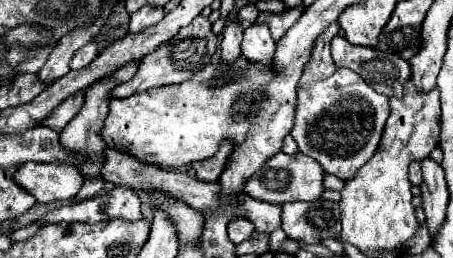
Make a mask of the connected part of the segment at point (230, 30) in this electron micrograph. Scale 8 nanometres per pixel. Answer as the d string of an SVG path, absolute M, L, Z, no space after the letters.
M232 21L226 25L224 33L222 33L222 53L220 53L220 59L226 61L226 63L234 63L234 59L240 57L240 41L242 41L242 27Z

